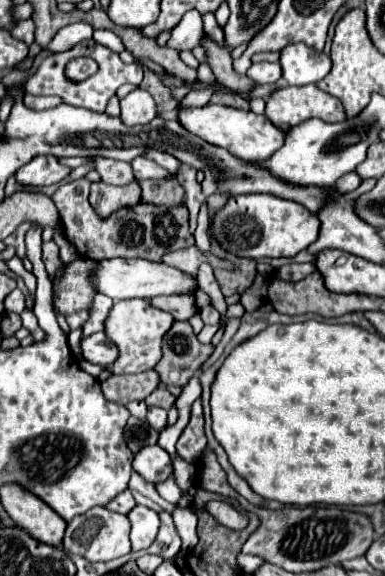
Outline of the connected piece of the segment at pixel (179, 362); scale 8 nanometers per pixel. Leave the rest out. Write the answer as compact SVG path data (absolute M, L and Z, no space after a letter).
M174 321L162 343L162 359L154 369L164 385L184 387L212 351L212 345L202 345L196 339L188 321Z

